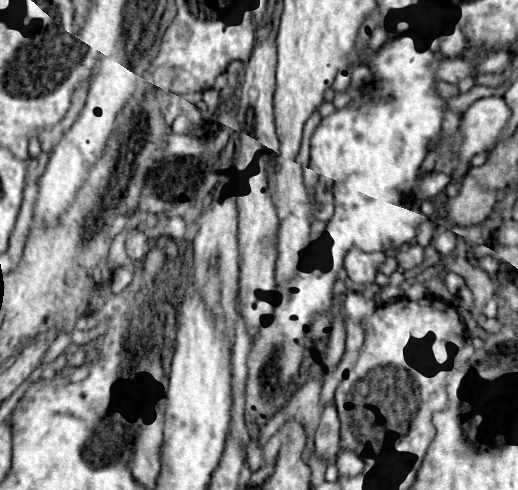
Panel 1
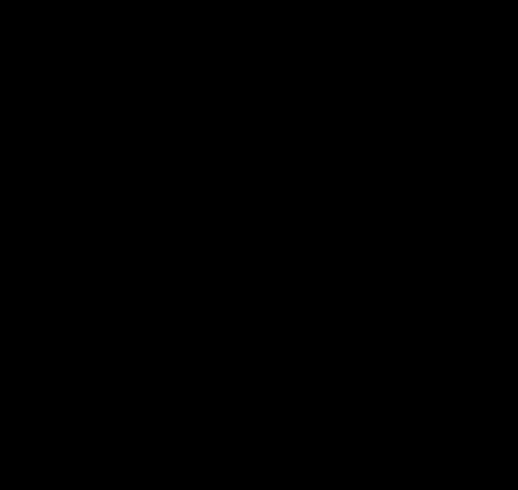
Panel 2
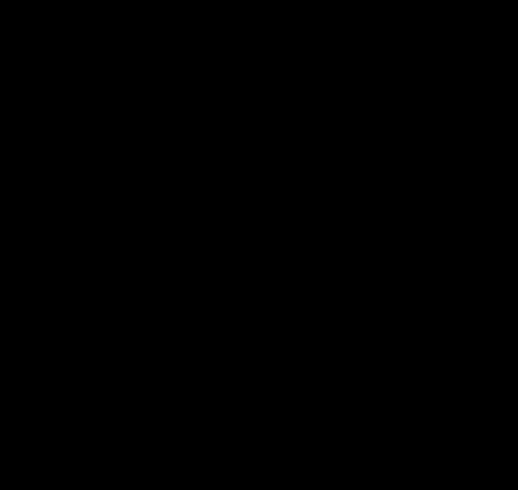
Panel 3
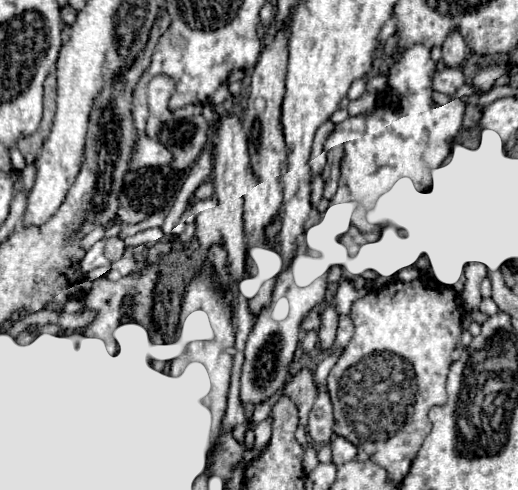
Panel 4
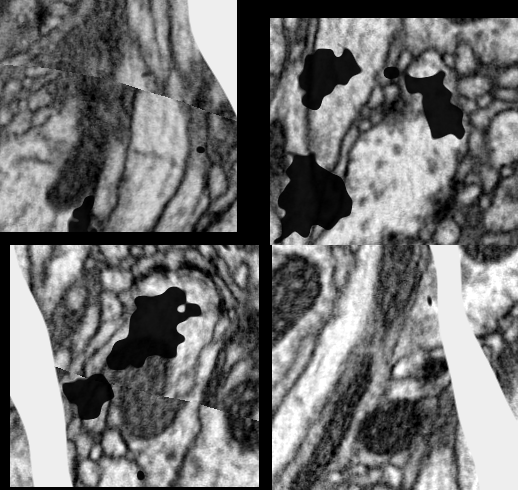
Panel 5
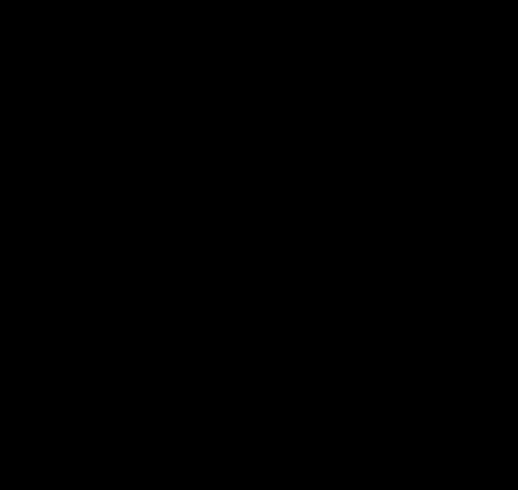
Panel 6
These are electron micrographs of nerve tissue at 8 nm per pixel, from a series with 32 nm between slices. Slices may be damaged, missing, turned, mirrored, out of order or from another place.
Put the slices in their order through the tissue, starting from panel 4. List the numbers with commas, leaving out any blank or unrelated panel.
4, 1, 5

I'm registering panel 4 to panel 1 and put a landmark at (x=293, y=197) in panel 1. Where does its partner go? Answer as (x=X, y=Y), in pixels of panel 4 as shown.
(x=299, y=176)

